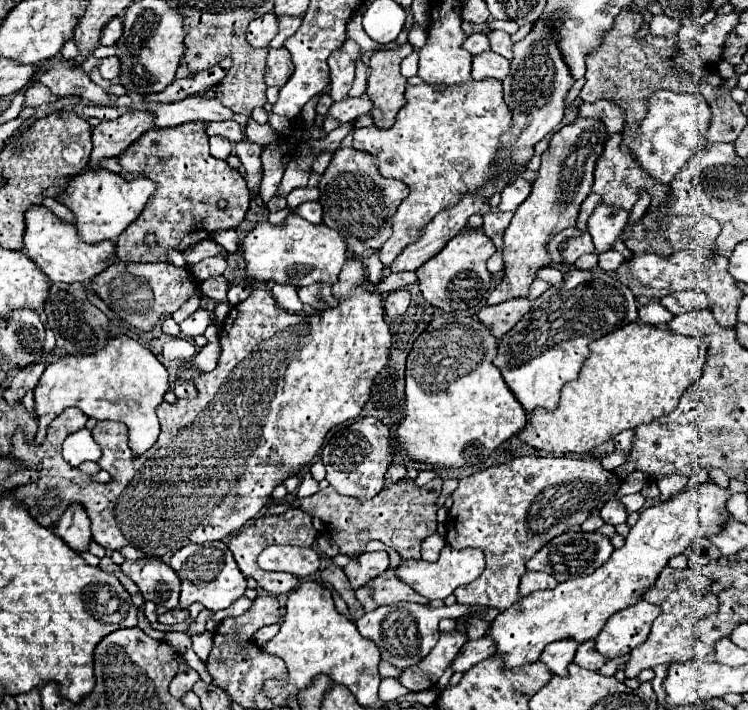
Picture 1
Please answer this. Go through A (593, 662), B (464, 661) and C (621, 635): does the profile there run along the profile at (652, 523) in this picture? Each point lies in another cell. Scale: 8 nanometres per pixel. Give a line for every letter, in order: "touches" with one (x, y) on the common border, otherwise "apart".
A: touches (587, 641)
B: touches (492, 642)
C: touches (615, 613)

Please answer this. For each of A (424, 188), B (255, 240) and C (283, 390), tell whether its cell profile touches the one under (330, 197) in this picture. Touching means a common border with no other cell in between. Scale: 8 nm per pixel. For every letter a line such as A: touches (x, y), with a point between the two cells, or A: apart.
A: touches (385, 177)
B: touches (340, 234)
C: touches (355, 257)

